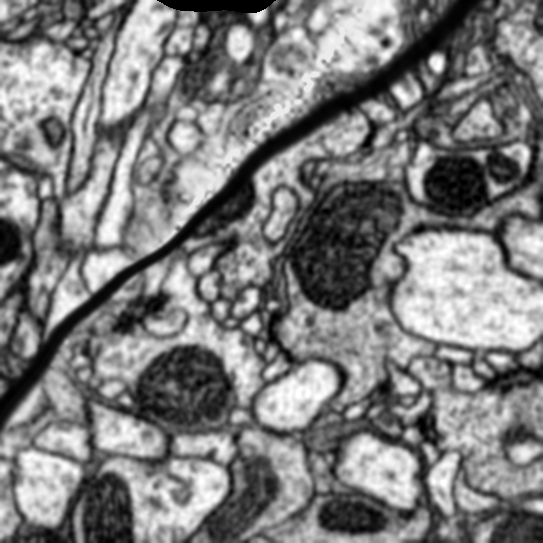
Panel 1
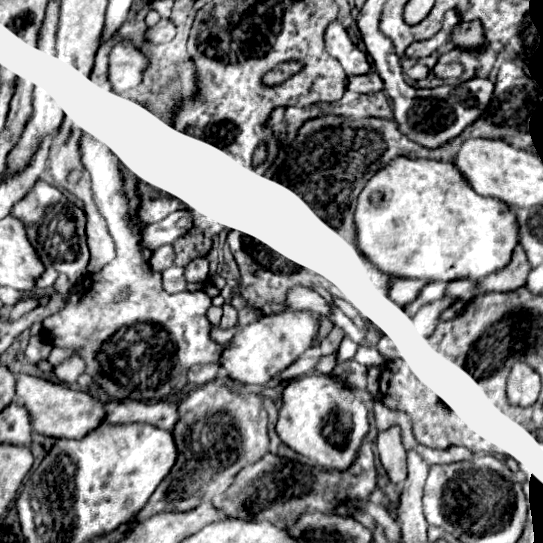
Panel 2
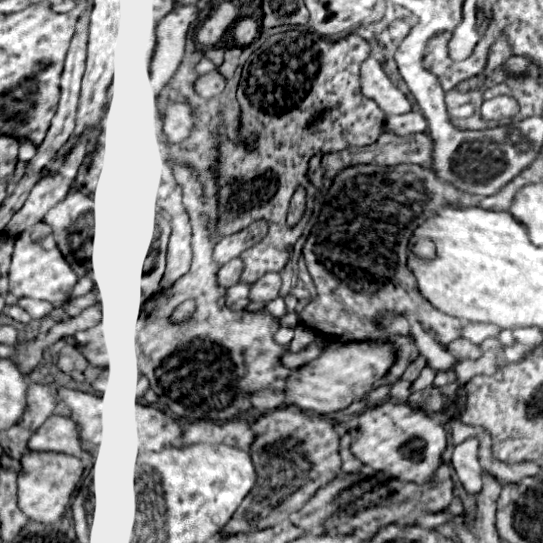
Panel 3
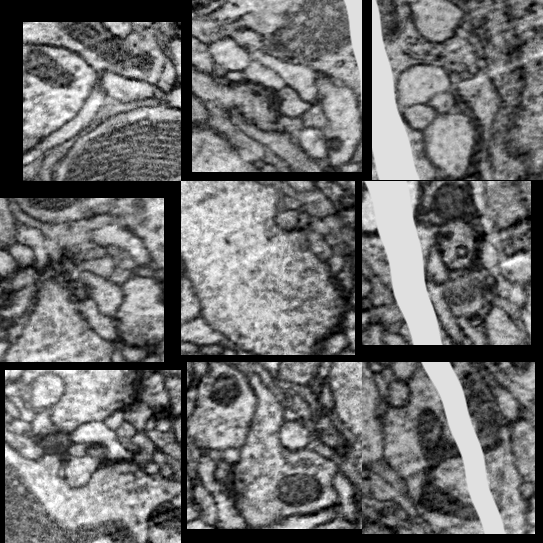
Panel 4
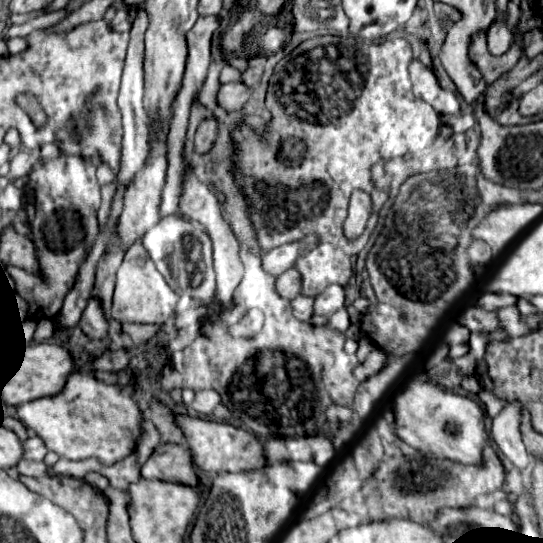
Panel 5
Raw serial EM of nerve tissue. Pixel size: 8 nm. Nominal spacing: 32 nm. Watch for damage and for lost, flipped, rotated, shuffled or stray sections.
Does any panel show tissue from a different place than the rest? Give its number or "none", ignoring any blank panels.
4

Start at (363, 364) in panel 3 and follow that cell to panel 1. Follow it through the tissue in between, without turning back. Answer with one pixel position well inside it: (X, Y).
(291, 404)

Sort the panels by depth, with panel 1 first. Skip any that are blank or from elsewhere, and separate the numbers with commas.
1, 5, 3, 2

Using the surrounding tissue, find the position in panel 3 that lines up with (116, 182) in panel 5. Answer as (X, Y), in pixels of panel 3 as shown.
(35, 158)

